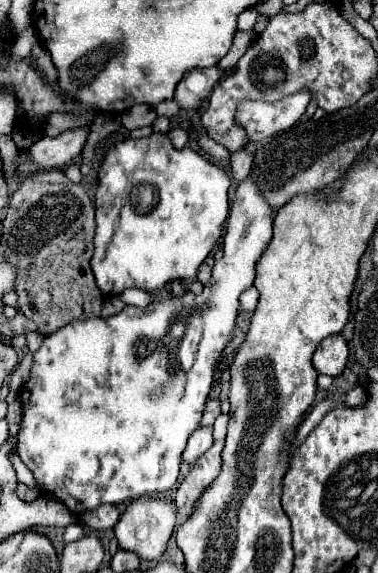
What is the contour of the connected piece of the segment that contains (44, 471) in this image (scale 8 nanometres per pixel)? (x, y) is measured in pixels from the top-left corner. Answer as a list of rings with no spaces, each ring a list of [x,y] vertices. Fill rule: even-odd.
[[[245,178],[237,192],[235,192],[235,200],[231,204],[231,212],[227,218],[227,232],[223,238],[223,258],[215,262],[213,272],[211,272],[211,280],[205,284],[205,290],[195,296],[195,300],[183,300],[183,296],[157,296],[147,308],[135,308],[135,306],[125,306],[119,314],[109,316],[109,318],[87,318],[87,320],[77,320],[77,322],[69,322],[69,326],[63,326],[61,330],[57,330],[55,334],[49,334],[41,348],[35,352],[33,358],[33,368],[31,368],[31,378],[25,384],[25,394],[21,390],[21,406],[23,406],[23,416],[21,416],[21,428],[19,428],[19,436],[17,436],[17,454],[19,458],[25,462],[25,466],[33,472],[35,482],[39,486],[41,492],[55,496],[57,500],[61,500],[73,514],[85,514],[89,510],[95,510],[103,504],[123,504],[131,498],[141,498],[141,496],[153,496],[153,494],[161,494],[171,490],[177,484],[177,476],[179,476],[179,464],[181,464],[181,454],[185,450],[187,438],[201,426],[201,416],[205,410],[205,402],[207,396],[211,392],[213,386],[213,376],[219,368],[221,356],[225,352],[225,348],[229,346],[229,342],[233,340],[233,330],[237,324],[237,316],[239,316],[239,296],[253,286],[255,280],[255,264],[259,262],[261,254],[267,250],[271,236],[273,236],[273,218],[275,218],[275,210],[265,202],[265,198],[261,198],[261,192],[257,190],[257,184],[251,178]],[[179,324],[179,336],[177,336],[177,346],[169,352],[169,348],[165,346],[165,336],[171,332],[171,328]]]

